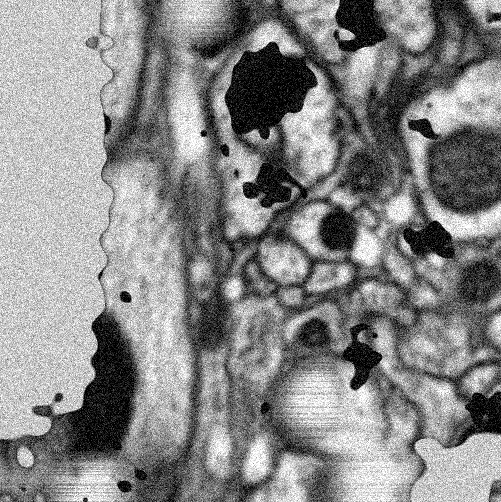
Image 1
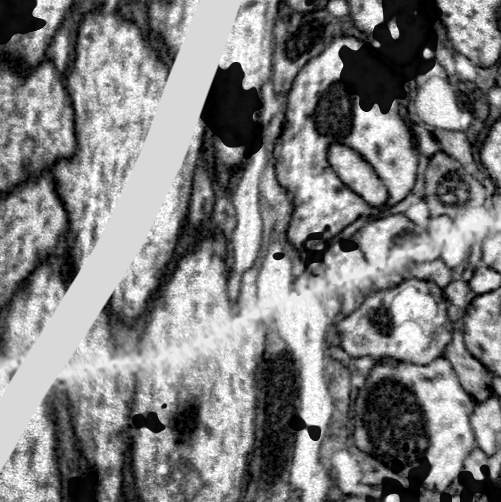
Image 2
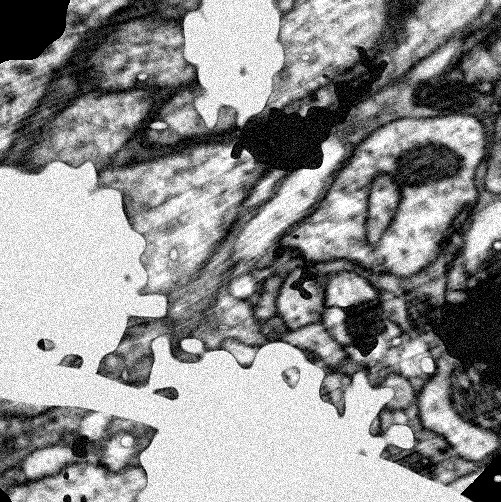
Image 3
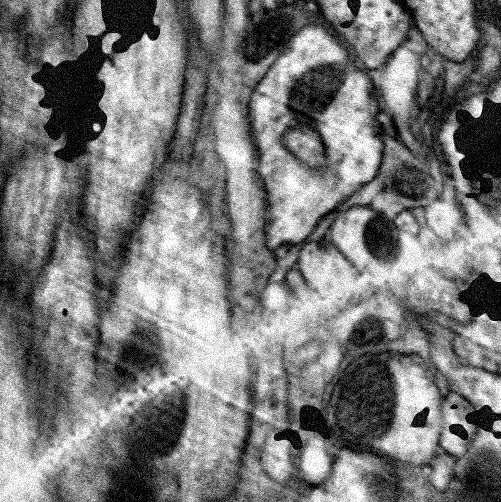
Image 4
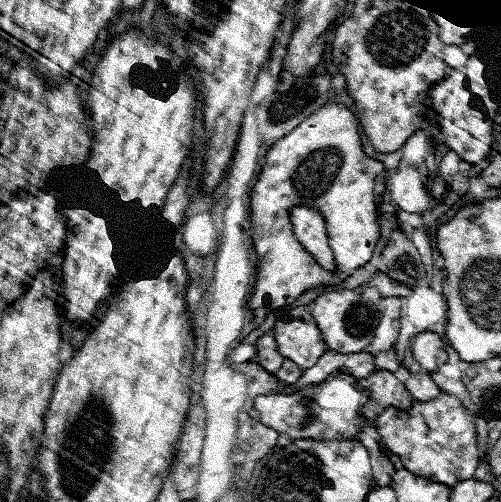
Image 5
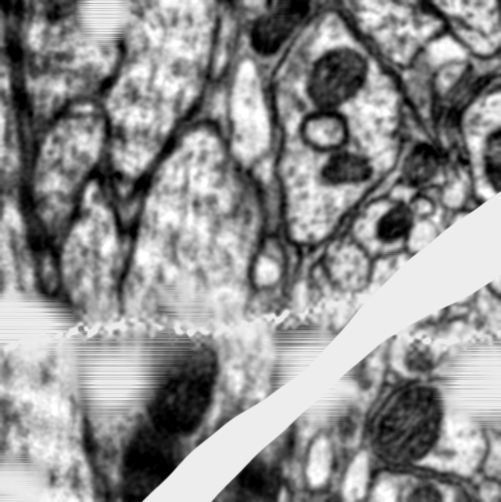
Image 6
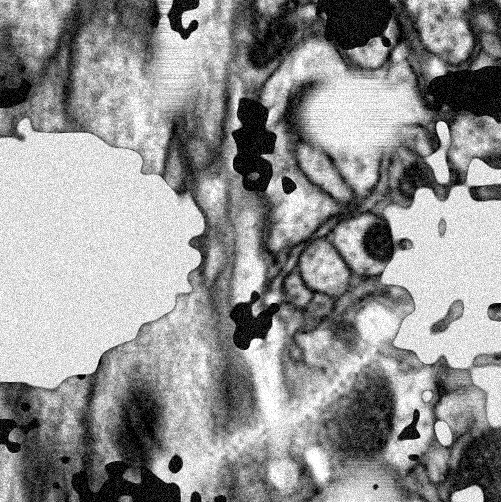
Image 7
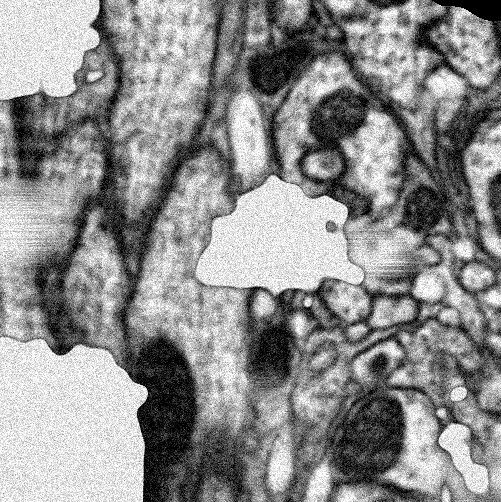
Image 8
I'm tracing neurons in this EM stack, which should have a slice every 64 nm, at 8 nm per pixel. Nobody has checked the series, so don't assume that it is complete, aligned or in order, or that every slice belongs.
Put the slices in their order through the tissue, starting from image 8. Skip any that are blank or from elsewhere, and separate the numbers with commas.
8, 6, 1, 4, 3, 5, 7, 2

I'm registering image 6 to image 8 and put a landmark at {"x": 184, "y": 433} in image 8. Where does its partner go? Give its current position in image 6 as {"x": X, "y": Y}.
{"x": 202, "y": 391}

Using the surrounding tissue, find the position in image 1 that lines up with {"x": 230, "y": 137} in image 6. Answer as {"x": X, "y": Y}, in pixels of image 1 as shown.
{"x": 169, "y": 142}

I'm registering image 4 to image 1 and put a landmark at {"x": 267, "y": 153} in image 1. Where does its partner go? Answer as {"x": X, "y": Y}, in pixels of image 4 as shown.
{"x": 308, "y": 158}

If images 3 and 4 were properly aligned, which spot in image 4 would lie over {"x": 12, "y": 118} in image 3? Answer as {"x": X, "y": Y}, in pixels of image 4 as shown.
{"x": 3, "y": 377}

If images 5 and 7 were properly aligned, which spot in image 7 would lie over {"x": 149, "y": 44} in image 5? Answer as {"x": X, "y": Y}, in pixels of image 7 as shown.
{"x": 118, "y": 11}

